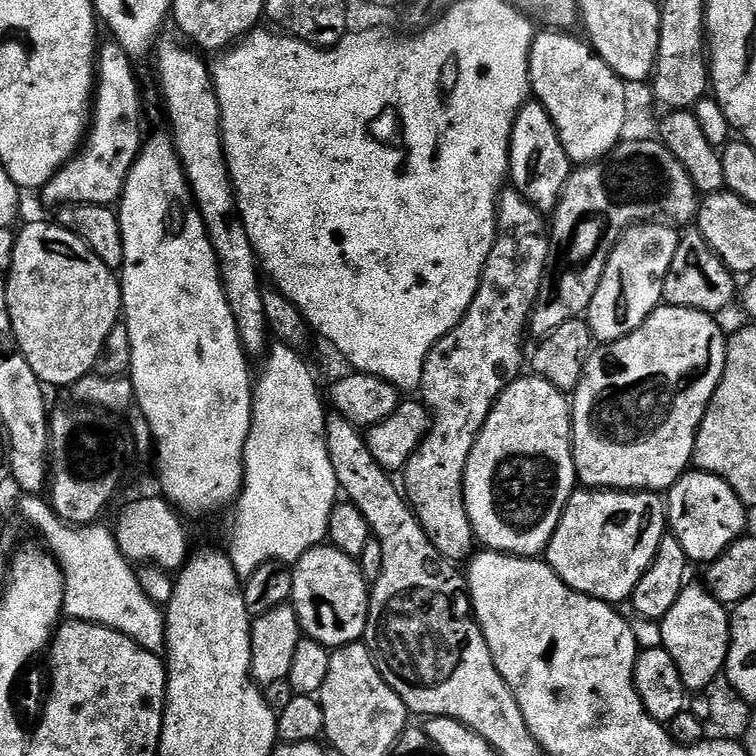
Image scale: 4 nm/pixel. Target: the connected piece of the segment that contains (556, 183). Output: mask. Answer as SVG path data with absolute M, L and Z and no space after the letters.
M539 102L523 104L516 115L512 124L512 148L508 151L508 167L511 187L522 193L542 214L555 213L560 205L560 195L568 184L568 177L574 171L574 165L562 146L550 114Z

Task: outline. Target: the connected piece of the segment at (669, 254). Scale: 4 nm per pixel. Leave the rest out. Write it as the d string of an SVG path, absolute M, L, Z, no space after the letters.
M633 226L621 236L616 249L606 262L606 270L602 274L602 282L598 282L598 290L594 290L594 298L586 313L588 328L593 337L601 345L613 344L630 335L655 308L661 307L664 299L664 279L670 270L670 262L674 262L674 254L680 245L681 233L663 226Z

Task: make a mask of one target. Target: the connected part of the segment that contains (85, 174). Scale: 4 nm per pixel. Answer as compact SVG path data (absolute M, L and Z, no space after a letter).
M109 42L101 47L98 59L94 64L94 107L91 109L92 129L84 140L84 149L72 161L61 163L55 169L50 182L42 189L44 200L55 206L71 206L73 204L103 204L112 206L124 194L124 183L128 181L134 162L140 157L142 139L140 140L140 92L136 89L136 76L132 73L132 60L129 49L121 44Z

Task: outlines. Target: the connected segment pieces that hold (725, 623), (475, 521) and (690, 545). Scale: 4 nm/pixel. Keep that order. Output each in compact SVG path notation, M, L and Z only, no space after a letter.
M685 583L683 590L678 594L678 602L674 602L674 606L670 606L670 614L666 614L658 624L659 643L668 651L670 658L674 658L685 689L692 694L703 693L714 682L715 676L725 671L728 663L728 647L732 637L729 609L725 605L719 604L707 587L697 584Z
M524 374L512 381L512 385L500 393L492 412L486 418L486 422L480 427L476 435L476 441L472 449L468 451L466 462L466 474L464 475L464 501L468 517L472 523L472 530L477 541L480 540L485 549L494 552L506 552L509 556L526 556L529 558L539 557L547 553L550 538L554 538L554 530L558 530L558 522L562 518L564 508L573 492L577 491L578 481L576 467L574 466L574 454L572 453L572 406L569 397L559 392L550 382L535 374Z
M689 470L666 493L666 524L686 550L689 561L707 565L745 535L749 509L722 478L709 472Z

